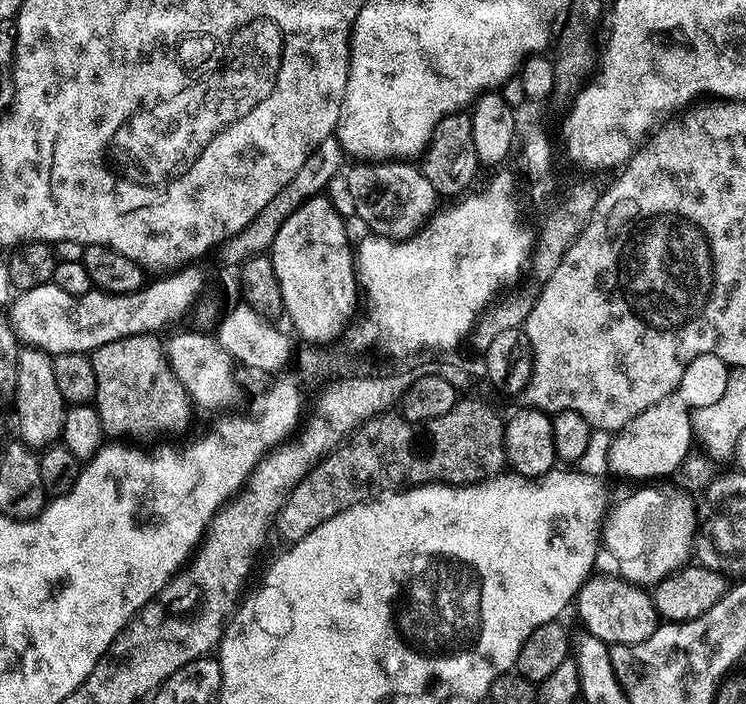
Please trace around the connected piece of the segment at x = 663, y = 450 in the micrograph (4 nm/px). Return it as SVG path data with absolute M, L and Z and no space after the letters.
M702 355L690 362L682 382L662 402L650 406L638 414L627 427L621 429L611 439L608 467L624 478L650 482L652 478L668 476L671 472L679 473L688 460L694 445L691 426L691 414L699 407L711 406L726 394L730 381L729 365L724 364L717 356Z

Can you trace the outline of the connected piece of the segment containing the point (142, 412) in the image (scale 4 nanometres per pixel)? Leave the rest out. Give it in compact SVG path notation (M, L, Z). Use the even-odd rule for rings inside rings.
M152 334L118 338L114 342L106 342L106 346L98 346L91 353L96 379L94 407L109 437L122 438L126 432L140 432L146 428L168 432L172 424L182 424L188 418L188 395L174 378L161 341L156 339Z

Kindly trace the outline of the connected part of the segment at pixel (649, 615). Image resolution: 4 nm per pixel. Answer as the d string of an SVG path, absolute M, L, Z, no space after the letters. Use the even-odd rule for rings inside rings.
M616 574L589 576L576 595L574 612L575 608L577 618L584 623L583 631L609 646L646 642L646 638L650 638L650 634L654 634L658 626L656 608L653 606L651 595L641 585L632 584Z

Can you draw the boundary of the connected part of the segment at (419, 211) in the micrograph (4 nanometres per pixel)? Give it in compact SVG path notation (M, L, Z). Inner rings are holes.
M397 158L353 165L346 172L348 196L357 218L368 227L369 233L387 236L390 240L404 240L424 227L430 213L437 207L438 193L415 163Z

